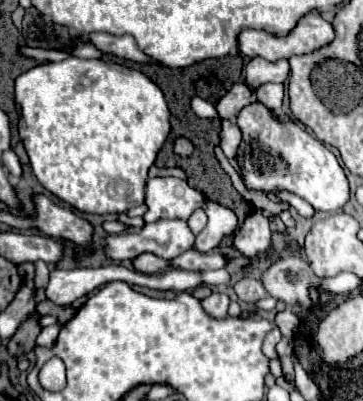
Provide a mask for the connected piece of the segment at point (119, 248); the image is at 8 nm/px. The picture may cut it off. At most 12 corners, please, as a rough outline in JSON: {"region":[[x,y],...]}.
{"region":[[159,220],[103,238],[117,262],[145,252],[173,260],[191,246],[185,220]]}

